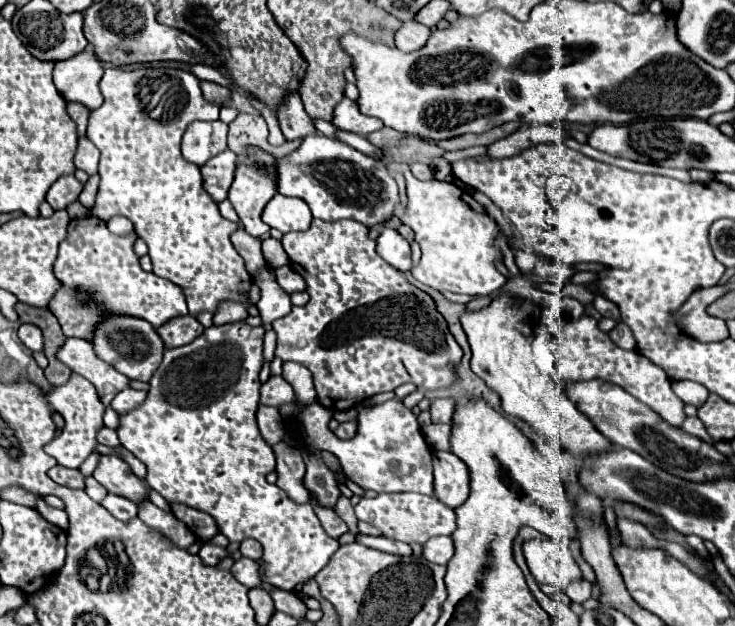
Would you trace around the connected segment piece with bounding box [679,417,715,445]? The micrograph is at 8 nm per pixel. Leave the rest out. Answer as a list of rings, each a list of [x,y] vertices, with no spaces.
[[[687,417],[687,419],[679,425],[679,429],[683,429],[683,431],[685,431],[685,433],[689,433],[689,435],[699,437],[701,441],[705,441],[705,443],[709,443],[709,445],[715,445],[715,441],[709,437],[709,433],[707,433],[705,425],[703,425],[697,417]]]

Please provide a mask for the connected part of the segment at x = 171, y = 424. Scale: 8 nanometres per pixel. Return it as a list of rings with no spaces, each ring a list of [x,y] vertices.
[[[237,321],[237,323],[219,325],[219,327],[213,325],[213,327],[205,329],[205,333],[201,337],[197,337],[195,341],[191,341],[189,345],[181,345],[181,347],[175,347],[175,349],[165,349],[163,361],[161,361],[159,369],[153,373],[153,377],[149,381],[149,391],[147,391],[145,405],[139,405],[137,409],[133,409],[133,413],[119,415],[117,435],[123,443],[123,447],[127,451],[131,451],[141,463],[145,463],[149,487],[159,491],[169,503],[177,501],[177,503],[185,503],[185,505],[191,505],[199,511],[209,513],[219,523],[221,533],[229,541],[243,541],[247,537],[257,539],[263,545],[263,583],[269,583],[269,585],[273,585],[277,589],[283,589],[283,591],[291,591],[293,587],[303,585],[309,579],[313,579],[321,571],[321,567],[327,565],[329,557],[337,551],[339,541],[331,539],[325,533],[325,529],[321,527],[321,523],[319,523],[319,519],[317,519],[317,515],[315,515],[315,511],[309,503],[295,503],[293,499],[289,499],[289,495],[283,489],[279,489],[277,485],[267,483],[267,479],[265,479],[267,473],[271,473],[275,469],[275,455],[273,455],[273,449],[261,437],[261,433],[257,429],[257,419],[255,419],[255,413],[257,413],[257,407],[259,407],[259,387],[261,387],[259,371],[261,371],[261,365],[263,365],[263,335],[265,335],[263,327],[253,327],[247,321]]]

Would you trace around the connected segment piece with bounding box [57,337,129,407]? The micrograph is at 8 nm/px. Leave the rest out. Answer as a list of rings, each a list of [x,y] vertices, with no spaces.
[[[69,337],[65,341],[65,345],[61,347],[61,351],[58,351],[57,357],[71,371],[82,374],[95,385],[97,395],[101,397],[101,403],[107,407],[109,407],[111,399],[129,385],[129,379],[125,375],[121,375],[117,369],[113,369],[109,363],[101,361],[95,355],[93,347],[83,339]]]

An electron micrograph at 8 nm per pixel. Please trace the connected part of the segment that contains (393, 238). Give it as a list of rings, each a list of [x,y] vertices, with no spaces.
[[[385,227],[377,239],[377,253],[395,269],[409,271],[411,263],[411,249],[409,243],[391,227]]]

